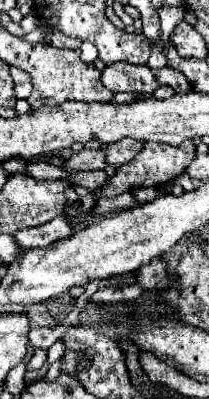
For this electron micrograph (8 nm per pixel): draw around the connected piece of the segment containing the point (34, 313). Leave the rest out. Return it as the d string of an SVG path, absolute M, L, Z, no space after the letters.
M42 303L30 305L26 309L26 317L30 319L30 327L54 327L56 325L56 319L52 317L52 313Z

